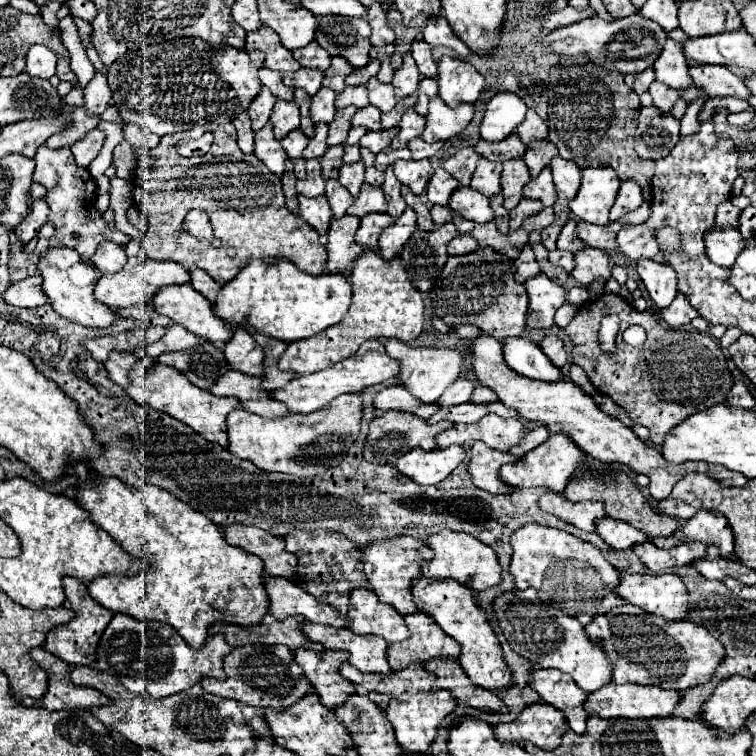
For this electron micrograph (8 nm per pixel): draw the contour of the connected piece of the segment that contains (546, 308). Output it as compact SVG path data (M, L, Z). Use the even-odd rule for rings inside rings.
M545 273L535 275L525 283L529 295L527 325L529 327L553 327L553 315L557 307L567 301L567 291L553 283Z

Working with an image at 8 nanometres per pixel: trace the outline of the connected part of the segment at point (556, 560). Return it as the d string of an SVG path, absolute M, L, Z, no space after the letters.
M523 525L511 535L511 565L509 573L515 579L517 589L533 587L539 593L539 599L567 615L601 615L611 611L617 605L623 605L623 599L615 593L619 585L619 571L603 559L601 551L569 535L567 531L543 527L543 525Z

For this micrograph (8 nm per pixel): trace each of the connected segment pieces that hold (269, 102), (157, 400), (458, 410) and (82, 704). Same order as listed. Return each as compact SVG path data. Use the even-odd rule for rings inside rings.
M261 87L257 99L253 99L253 103L249 103L249 107L247 107L247 115L251 117L253 131L261 129L269 121L269 115L271 115L275 101L277 101L275 95L267 87Z
M137 363L131 371L131 385L125 391L139 405L151 405L157 411L173 415L175 419L189 425L195 433L199 433L207 441L217 443L221 447L227 447L229 439L227 439L225 419L233 409L239 407L237 399L233 399L233 397L215 397L209 391L203 391L203 389L195 387L193 383L189 383L189 379L185 379L185 375L181 375L181 371L177 371L169 365L161 365L161 363L157 363L153 369L145 369L143 363Z
M469 401L469 403L455 405L455 407L443 407L431 419L427 419L427 423L439 423L441 419L447 419L451 423L475 423L477 419L481 419L483 415L489 413L489 405L491 403Z
M35 647L31 649L31 659L45 667L49 679L47 679L47 691L41 697L39 705L47 711L61 711L61 709L85 709L85 707L97 707L97 705L109 705L111 699L105 697L101 691L85 685L75 685L69 677L71 665L57 659L49 651Z

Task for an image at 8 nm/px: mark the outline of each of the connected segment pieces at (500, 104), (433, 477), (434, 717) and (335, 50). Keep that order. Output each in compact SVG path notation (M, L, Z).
M495 93L481 121L481 137L487 141L505 139L525 119L525 111L525 103L515 93Z
M459 445L447 447L447 449L433 449L433 451L421 451L413 449L399 457L397 469L403 475L409 475L419 485L435 485L443 481L457 465L461 465L465 459L465 449Z
M445 689L439 691L425 691L417 693L405 692L398 698L389 701L389 707L385 709L389 723L395 729L395 737L405 753L427 753L429 745L435 739L437 727L443 723L443 719L457 707L457 699Z
M323 15L319 17L315 39L331 55L341 55L353 67L363 67L369 63L369 33L371 27L365 19Z

